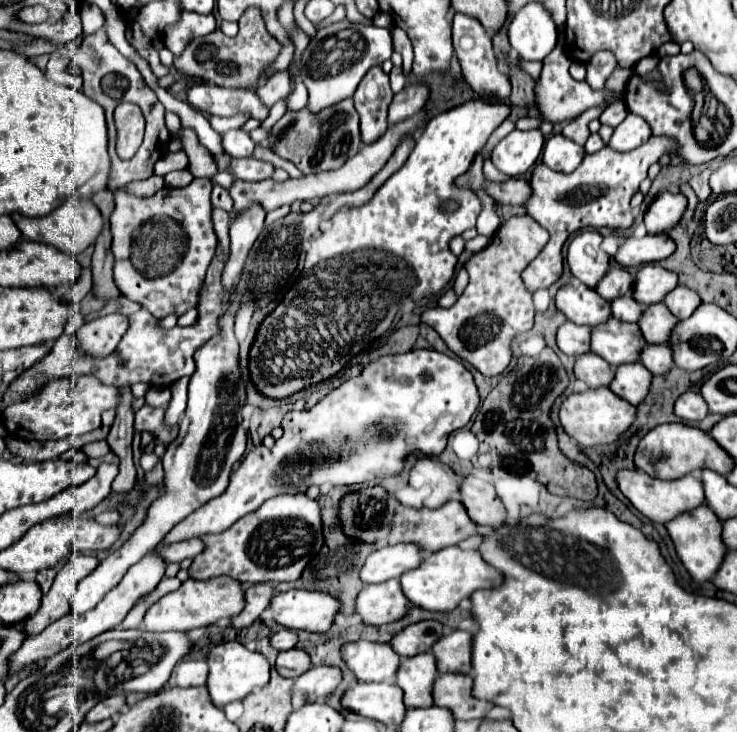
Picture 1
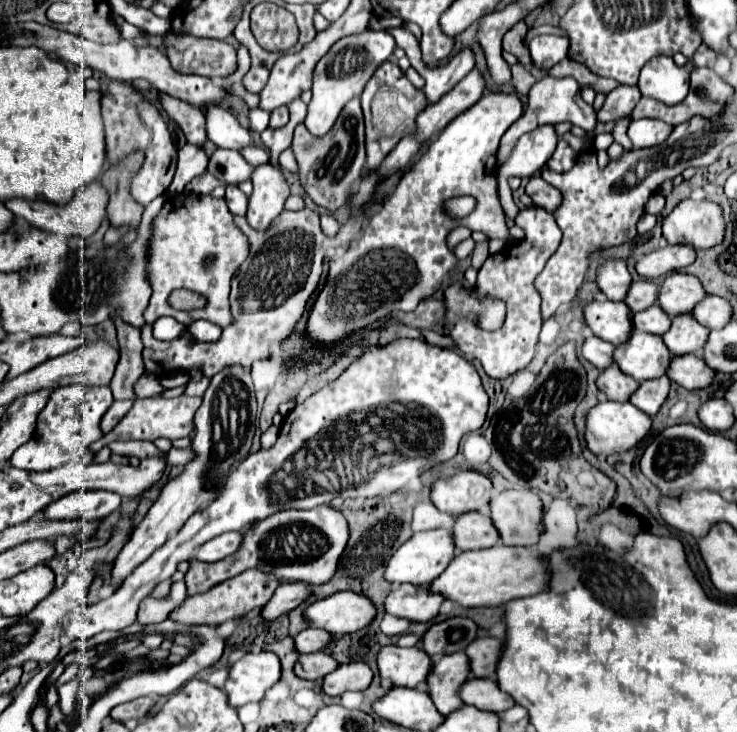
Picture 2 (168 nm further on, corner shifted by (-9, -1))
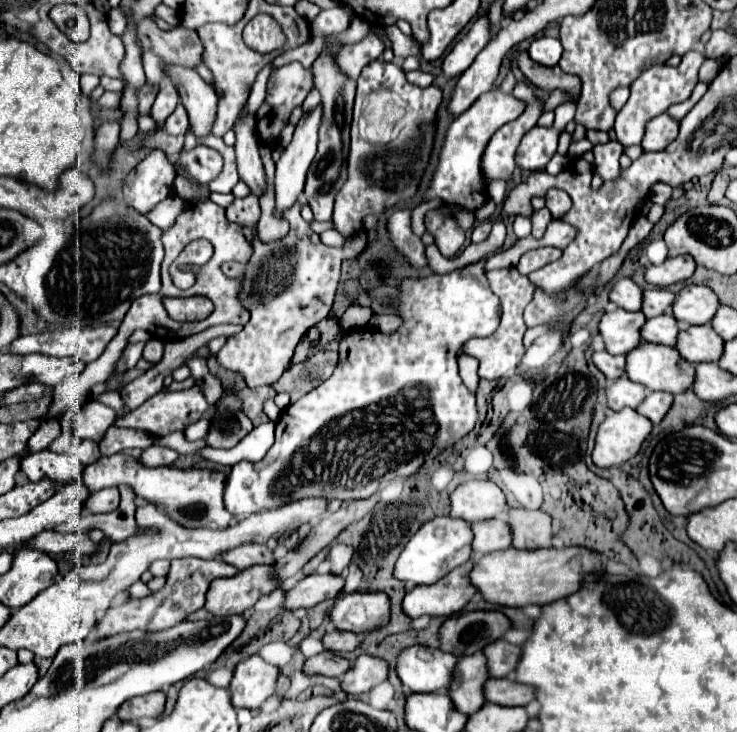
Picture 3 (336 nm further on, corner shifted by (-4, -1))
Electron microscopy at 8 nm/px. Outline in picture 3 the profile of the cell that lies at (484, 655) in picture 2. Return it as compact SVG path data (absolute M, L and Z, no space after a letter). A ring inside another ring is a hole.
M499 640L485 648L485 656L489 658L489 674L493 678L505 678L505 676L511 676L517 668L521 646Z

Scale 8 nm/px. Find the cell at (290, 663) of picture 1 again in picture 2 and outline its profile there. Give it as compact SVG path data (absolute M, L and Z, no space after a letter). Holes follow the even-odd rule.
M312 652L302 654L294 666L294 674L304 680L318 680L324 678L328 672L332 672L338 666L338 662L326 654L326 652Z

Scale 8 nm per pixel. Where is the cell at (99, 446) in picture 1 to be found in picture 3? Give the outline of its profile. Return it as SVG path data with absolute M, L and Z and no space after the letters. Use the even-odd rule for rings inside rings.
M149 446L147 450L143 450L141 454L141 462L145 466L171 466L177 460L177 452L171 448L163 448L163 446Z

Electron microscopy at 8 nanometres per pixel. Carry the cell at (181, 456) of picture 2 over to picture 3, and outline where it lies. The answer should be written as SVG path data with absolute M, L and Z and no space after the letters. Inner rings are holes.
M267 422L267 424L255 426L235 448L229 448L229 450L203 448L199 454L207 460L213 460L217 464L227 464L227 466L233 466L241 460L257 462L273 446L273 432L275 432L275 424Z

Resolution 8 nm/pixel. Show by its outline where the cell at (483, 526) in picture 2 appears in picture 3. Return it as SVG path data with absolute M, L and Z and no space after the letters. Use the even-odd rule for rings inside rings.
M501 518L473 522L473 552L477 554L491 554L497 550L511 548L511 530L509 524Z

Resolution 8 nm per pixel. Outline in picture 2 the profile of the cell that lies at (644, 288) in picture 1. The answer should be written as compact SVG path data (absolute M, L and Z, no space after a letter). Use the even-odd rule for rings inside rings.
M672 272L660 284L658 306L668 316L688 314L704 296L706 292L696 276L690 276L686 272Z

